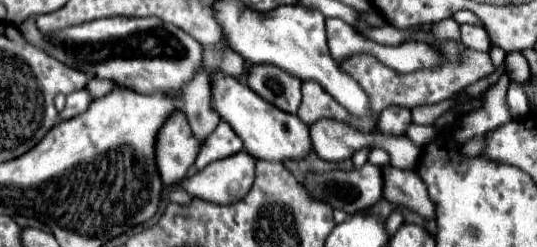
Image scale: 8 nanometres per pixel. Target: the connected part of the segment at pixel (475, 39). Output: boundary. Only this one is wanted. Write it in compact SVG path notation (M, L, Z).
M460 25L460 35L462 35L462 43L470 49L476 49L476 51L490 49L488 33L478 25Z

